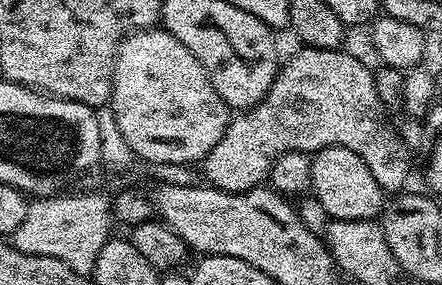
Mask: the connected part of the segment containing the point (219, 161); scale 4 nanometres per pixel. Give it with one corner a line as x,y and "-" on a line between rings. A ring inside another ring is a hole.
299,47
299,52
290,61
279,67
268,94
254,108
247,108
235,115
225,134
212,146
212,150
201,161
200,168
206,175
205,183
225,192
247,192
259,187
269,177
272,166
280,154
305,152
313,154
325,148
343,148
360,154
372,170
372,178
380,182
383,193
398,194
410,180
410,148
402,136
390,125
387,109
376,94
374,72
362,60
349,56
346,50
337,48

